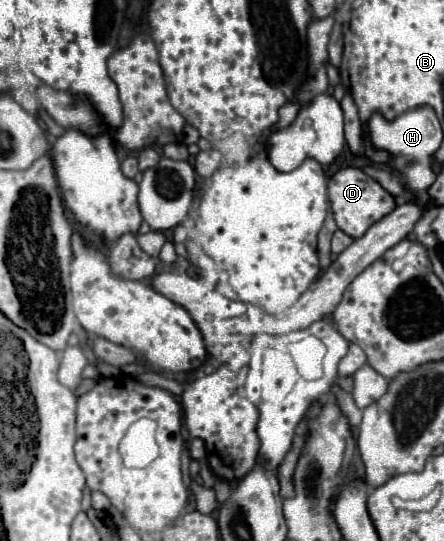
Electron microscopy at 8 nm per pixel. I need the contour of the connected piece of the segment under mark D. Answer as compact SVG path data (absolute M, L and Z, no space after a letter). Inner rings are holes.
M356 167L340 169L338 173L334 173L330 177L328 199L330 199L330 207L332 207L338 229L342 229L346 235L350 235L354 239L362 237L372 223L376 223L378 219L382 219L396 207L394 197L386 189L382 189L382 185L378 181L374 181L362 169L356 169Z

